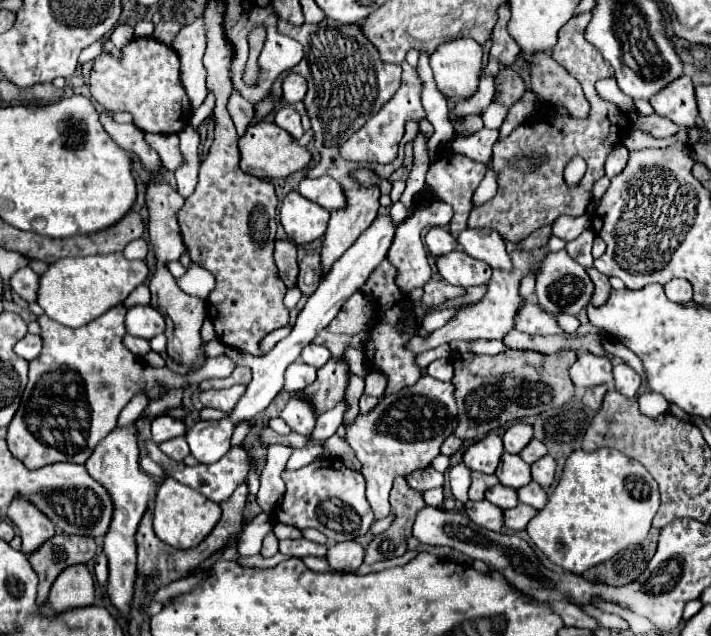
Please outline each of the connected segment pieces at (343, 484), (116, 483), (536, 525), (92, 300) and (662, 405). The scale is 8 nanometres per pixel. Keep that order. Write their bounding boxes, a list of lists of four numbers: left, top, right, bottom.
[[274,456,374,542],[86,426,158,614],[526,448,660,576],[36,252,148,328],[638,392,670,418]]

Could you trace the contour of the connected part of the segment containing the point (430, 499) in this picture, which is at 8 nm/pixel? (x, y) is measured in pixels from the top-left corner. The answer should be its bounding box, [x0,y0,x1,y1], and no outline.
[424,488,442,508]

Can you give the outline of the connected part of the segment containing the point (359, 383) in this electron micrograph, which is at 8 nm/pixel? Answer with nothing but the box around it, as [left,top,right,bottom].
[344,374,364,426]

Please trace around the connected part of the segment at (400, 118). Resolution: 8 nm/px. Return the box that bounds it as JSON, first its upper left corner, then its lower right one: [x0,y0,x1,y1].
[340,62,424,164]

